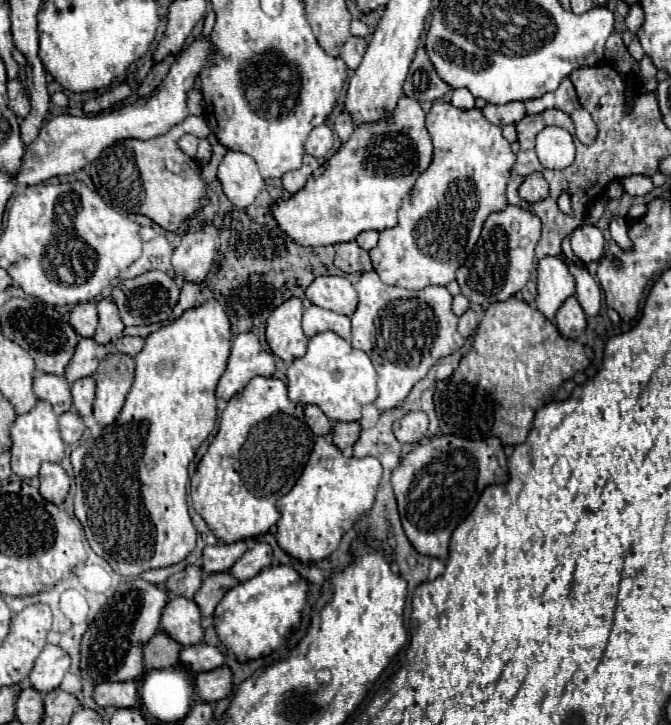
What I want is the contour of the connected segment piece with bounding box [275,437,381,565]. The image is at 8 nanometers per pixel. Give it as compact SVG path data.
M319 437L303 475L293 489L277 501L281 519L277 521L275 539L279 547L303 565L327 559L339 547L341 537L353 527L355 519L371 509L379 481L381 465L375 457L343 457L331 441Z

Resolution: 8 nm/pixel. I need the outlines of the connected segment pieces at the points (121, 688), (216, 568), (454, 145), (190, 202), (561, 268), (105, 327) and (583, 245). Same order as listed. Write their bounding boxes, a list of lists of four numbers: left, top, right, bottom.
[[93,683,139,709],[203,541,245,573],[369,103,515,291],[89,115,209,233],[537,257,575,321],[93,299,125,345],[571,225,605,261]]

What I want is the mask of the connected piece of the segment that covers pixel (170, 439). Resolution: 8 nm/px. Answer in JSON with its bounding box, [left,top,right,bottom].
[71,299,231,577]

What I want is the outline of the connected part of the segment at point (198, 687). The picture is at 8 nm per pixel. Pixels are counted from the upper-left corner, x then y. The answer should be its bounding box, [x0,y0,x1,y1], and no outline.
[195,667,231,703]

